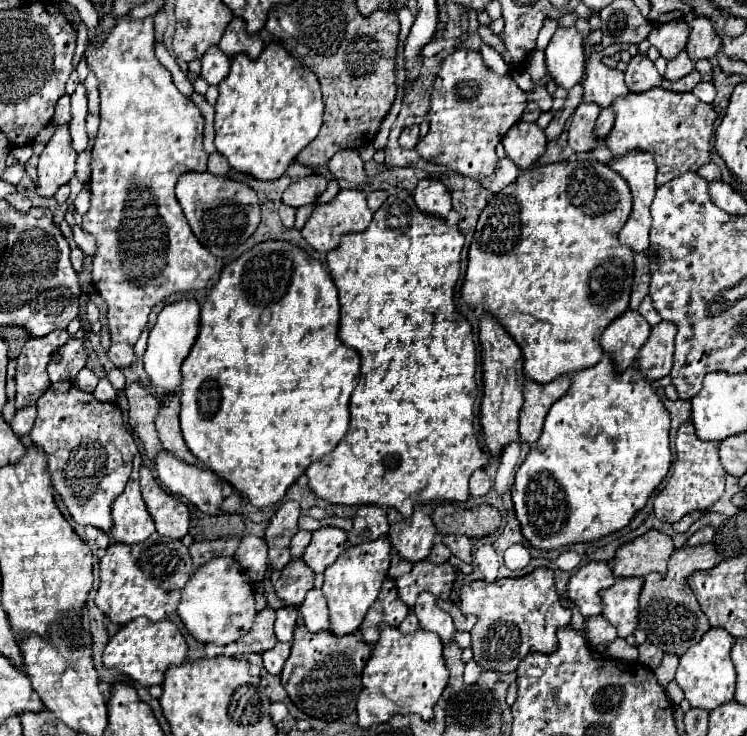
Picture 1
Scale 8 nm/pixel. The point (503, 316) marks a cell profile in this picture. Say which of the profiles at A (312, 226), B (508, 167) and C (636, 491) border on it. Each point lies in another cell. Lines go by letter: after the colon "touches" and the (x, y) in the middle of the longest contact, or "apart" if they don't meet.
A: apart
B: touches (508, 184)
C: touches (590, 366)

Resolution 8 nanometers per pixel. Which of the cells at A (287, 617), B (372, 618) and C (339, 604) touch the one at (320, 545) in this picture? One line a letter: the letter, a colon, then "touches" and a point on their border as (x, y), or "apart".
A: apart
B: apart
C: touches (336, 558)

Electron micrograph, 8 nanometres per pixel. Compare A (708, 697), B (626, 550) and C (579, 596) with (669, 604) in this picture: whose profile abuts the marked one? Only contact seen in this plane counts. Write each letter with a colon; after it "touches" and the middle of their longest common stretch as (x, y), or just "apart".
A: touches (696, 642)
B: touches (666, 567)
C: apart

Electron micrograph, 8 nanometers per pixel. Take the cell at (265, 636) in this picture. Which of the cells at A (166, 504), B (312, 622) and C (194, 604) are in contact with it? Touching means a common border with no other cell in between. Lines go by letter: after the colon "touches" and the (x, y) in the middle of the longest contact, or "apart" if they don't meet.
A: apart
B: apart
C: touches (250, 628)

